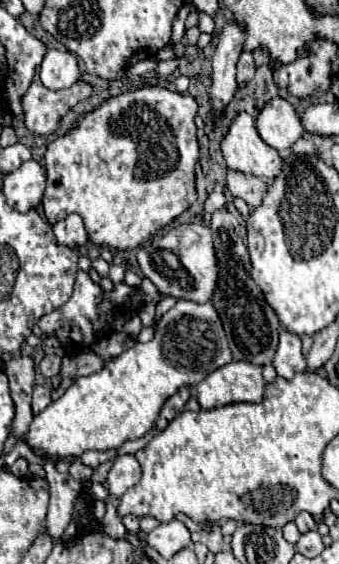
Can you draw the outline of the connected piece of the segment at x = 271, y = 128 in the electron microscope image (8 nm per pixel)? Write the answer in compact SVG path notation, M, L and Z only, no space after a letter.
M281 96L267 100L255 122L259 136L275 150L291 148L293 142L303 134L303 126L295 108Z

